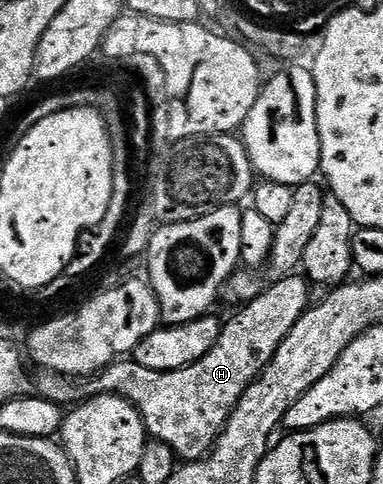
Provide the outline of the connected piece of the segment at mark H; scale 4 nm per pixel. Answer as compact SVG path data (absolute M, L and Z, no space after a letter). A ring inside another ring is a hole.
M296 277L273 281L253 302L243 303L240 311L221 325L215 348L194 364L158 372L142 368L135 360L117 360L95 375L95 389L126 399L140 413L145 431L155 441L165 442L177 459L205 457L246 388L268 367L290 328L308 309L309 283Z

